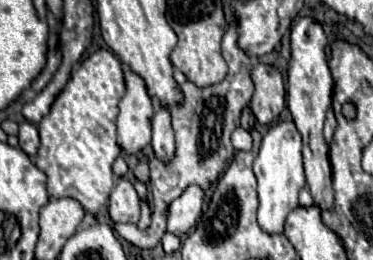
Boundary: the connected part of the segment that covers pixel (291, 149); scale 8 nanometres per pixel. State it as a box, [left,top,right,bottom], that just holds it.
[253,122,305,232]

